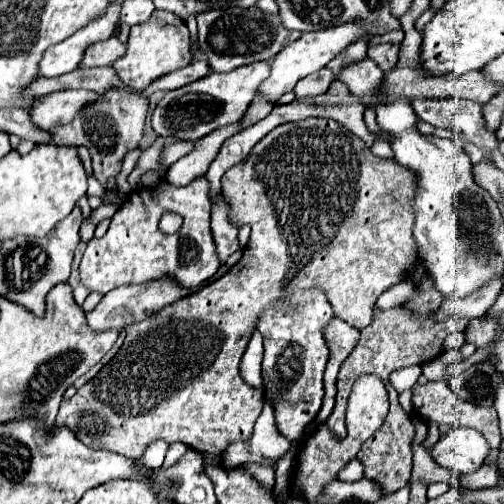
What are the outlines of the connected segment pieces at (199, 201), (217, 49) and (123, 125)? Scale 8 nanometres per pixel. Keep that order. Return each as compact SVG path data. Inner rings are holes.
M201 176L185 187L164 182L158 187L142 187L132 192L112 217L106 235L88 241L82 255L82 285L102 295L120 285L150 283L164 277L176 281L184 289L200 287L220 267L210 235L211 204L208 191L210 183ZM164 211L178 213L184 219L182 227L174 235L162 233L158 227Z
M258 7L218 9L218 11L208 11L208 15L198 15L196 19L198 19L198 47L206 55L208 67L212 71L232 71L234 67L246 63L270 59L278 51L282 51L286 43L302 35L298 31L284 29L278 15L266 15Z
M108 91L102 103L94 103L80 111L80 115L62 127L50 129L56 139L56 145L84 145L92 157L94 177L106 185L108 177L120 173L126 153L134 151L144 135L144 121L148 115L148 99L142 95L132 95L126 91Z

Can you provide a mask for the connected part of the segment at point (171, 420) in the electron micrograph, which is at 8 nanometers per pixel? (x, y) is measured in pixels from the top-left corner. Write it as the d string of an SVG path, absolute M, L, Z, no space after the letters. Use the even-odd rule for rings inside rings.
M308 117L304 121L298 121L298 123L284 123L284 125L278 125L276 129L272 129L260 143L254 145L252 153L238 165L230 167L224 177L222 177L222 193L226 195L226 199L230 201L230 217L234 223L238 225L250 225L250 241L242 253L242 259L230 267L230 271L212 281L210 285L202 287L200 291L188 295L188 297L182 297L178 299L176 303L172 305L166 305L162 311L154 313L150 319L144 319L140 323L132 323L130 327L126 327L126 339L124 339L124 345L120 347L120 351L116 353L116 357L106 363L102 367L102 371L90 379L84 387L80 387L76 391L76 395L72 399L66 399L62 401L60 405L60 411L58 411L58 417L56 417L56 423L58 425L68 425L72 431L76 431L76 437L88 445L90 449L106 449L106 451L116 451L116 453L126 453L128 457L142 457L146 447L150 443L154 443L156 439L164 439L168 443L176 443L176 441L182 441L186 443L188 447L200 451L200 453L216 453L216 455L222 455L232 443L236 441L246 441L252 437L252 429L254 429L254 421L258 417L258 413L262 411L262 397L264 397L264 391L256 389L256 387L250 387L242 377L240 377L240 371L238 371L238 365L240 365L240 359L248 347L248 341L252 337L252 333L256 331L256 323L258 323L258 317L262 315L262 311L268 307L268 305L274 305L274 303L282 303L286 299L292 297L292 293L296 293L296 289L322 289L328 297L328 303L332 305L334 309L334 315L340 317L342 321L354 325L356 329L364 329L372 323L372 311L376 309L376 301L378 297L394 287L396 283L400 283L406 275L410 275L416 265L418 265L418 245L416 245L416 239L412 235L412 227L414 227L414 193L418 189L418 175L396 163L394 159L382 159L382 157L376 157L370 153L370 149L366 147L366 143L356 137L354 133L346 133L338 121L332 121L332 119L318 119L318 117ZM328 257L336 257L336 261L332 261L330 265L326 265L324 259Z

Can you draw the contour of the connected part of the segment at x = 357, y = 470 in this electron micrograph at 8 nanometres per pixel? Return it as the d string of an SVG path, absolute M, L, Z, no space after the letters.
M352 459L348 465L346 465L346 471L342 471L342 475L338 475L342 481L360 481L364 477L364 465L358 463L358 459Z

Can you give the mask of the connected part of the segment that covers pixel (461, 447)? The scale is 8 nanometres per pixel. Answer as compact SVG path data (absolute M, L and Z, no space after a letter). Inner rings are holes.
M468 427L450 429L448 435L432 447L432 457L436 463L452 469L456 475L474 473L484 463L488 453L490 445L484 435Z

